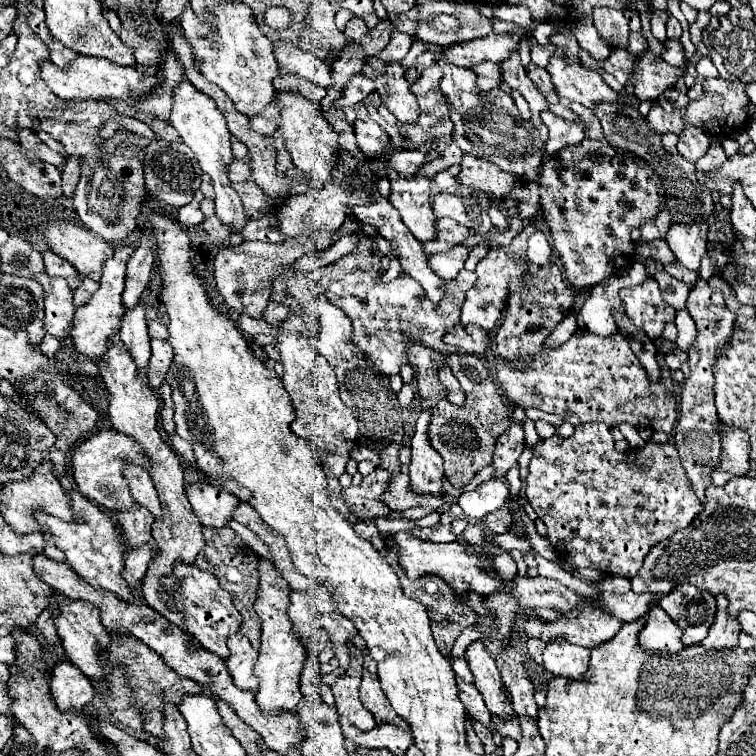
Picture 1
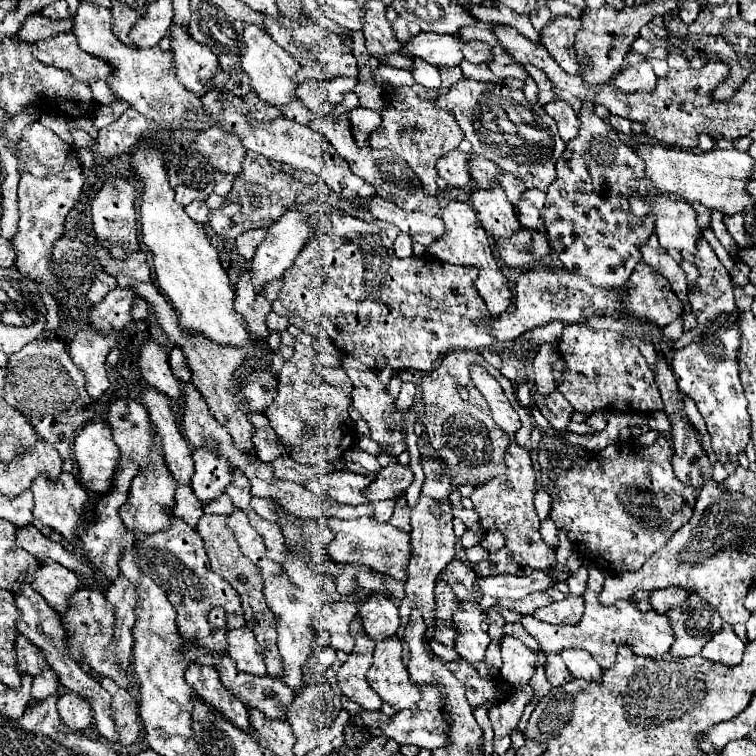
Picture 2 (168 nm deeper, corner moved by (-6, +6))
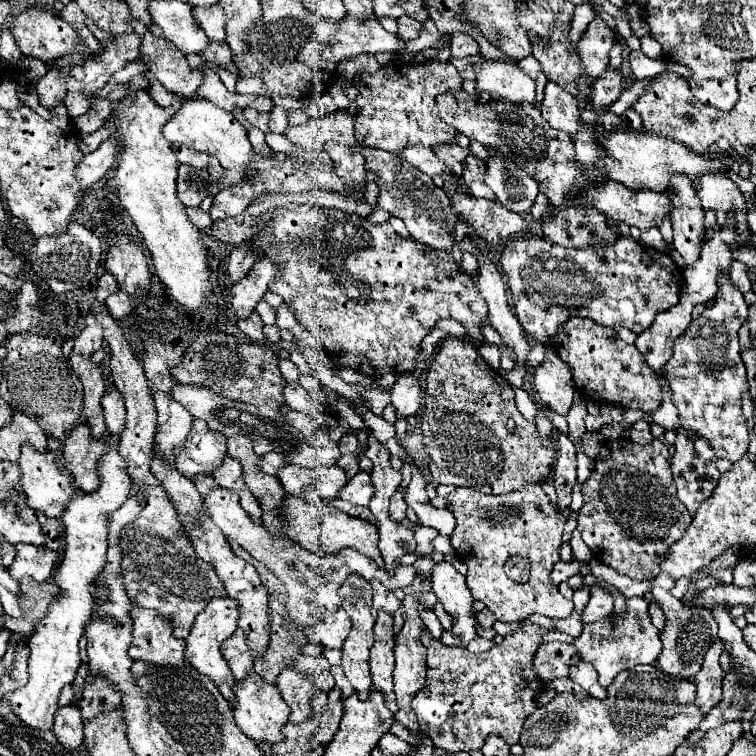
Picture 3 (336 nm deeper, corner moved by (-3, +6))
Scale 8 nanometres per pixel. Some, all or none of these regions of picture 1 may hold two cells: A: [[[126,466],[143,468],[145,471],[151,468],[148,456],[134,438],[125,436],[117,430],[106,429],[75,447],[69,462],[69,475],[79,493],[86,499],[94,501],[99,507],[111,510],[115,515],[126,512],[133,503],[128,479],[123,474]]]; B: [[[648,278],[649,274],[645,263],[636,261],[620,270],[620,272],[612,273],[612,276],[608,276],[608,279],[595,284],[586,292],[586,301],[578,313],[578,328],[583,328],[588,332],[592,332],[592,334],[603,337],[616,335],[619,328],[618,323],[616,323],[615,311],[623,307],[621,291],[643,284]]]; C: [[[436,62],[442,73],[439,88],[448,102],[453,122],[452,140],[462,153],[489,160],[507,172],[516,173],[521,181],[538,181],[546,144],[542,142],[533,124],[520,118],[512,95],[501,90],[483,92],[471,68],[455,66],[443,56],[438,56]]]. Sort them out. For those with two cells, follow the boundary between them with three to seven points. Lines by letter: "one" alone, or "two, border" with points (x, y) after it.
A: one
B: one
C: one

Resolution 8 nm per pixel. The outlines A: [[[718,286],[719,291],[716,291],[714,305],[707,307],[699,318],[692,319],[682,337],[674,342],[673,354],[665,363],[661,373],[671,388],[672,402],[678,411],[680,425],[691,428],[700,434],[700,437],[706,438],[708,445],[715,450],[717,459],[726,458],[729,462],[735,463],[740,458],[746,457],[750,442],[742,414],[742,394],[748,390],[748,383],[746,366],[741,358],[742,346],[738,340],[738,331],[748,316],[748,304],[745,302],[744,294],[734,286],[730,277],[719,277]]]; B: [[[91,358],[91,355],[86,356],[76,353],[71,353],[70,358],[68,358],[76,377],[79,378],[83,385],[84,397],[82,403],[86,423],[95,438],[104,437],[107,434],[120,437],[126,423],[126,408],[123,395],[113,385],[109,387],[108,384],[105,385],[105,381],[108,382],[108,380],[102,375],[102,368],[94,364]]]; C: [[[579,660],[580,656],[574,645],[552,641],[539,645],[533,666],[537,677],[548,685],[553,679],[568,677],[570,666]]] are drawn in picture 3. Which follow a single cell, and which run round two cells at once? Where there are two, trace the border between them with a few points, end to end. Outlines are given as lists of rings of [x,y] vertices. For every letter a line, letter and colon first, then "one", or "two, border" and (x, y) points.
A: one
B: two, border (108, 387), (100, 398), (103, 421), (107, 433)
C: one

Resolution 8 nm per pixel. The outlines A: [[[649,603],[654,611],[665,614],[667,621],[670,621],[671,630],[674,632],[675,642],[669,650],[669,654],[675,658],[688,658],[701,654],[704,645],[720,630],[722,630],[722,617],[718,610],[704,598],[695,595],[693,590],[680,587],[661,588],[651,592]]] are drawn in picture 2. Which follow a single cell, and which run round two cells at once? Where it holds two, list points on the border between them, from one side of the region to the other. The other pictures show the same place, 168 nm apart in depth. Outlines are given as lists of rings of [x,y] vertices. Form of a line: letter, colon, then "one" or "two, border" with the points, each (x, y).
A: two, border (694, 595), (680, 606), (671, 608), (665, 614)

